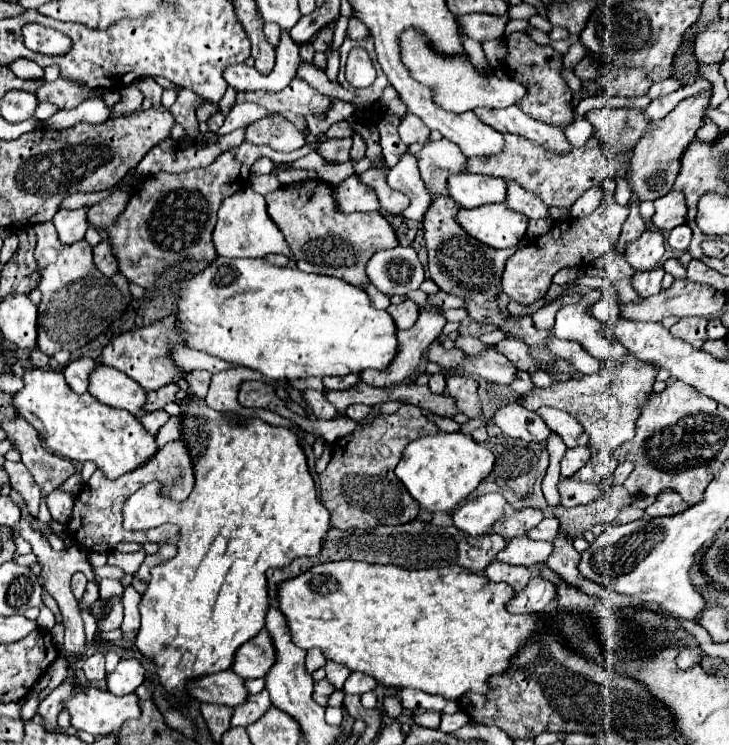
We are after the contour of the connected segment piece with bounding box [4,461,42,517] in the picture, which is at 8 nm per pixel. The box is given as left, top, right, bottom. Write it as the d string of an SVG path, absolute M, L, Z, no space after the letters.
M6 461L4 469L10 475L10 485L28 501L28 509L32 513L32 517L38 515L38 507L40 507L40 487L36 485L36 481L30 477L28 469L22 463L14 463L14 461Z

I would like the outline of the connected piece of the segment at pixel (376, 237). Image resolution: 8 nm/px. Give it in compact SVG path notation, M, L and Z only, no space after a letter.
M306 179L292 185L282 185L266 195L268 215L284 233L284 239L294 253L296 267L304 273L330 275L348 281L356 287L370 285L366 263L376 251L394 249L398 237L394 227L380 211L372 213L340 213L334 199L334 187L322 179Z

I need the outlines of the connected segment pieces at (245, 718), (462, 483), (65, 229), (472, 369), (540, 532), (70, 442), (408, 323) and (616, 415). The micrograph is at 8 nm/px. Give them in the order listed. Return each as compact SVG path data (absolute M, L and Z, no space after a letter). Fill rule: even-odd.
M262 689L256 695L250 695L246 699L246 703L234 707L234 715L232 715L232 725L234 727L246 727L250 723L254 723L258 717L262 717L262 713L266 713L266 709L270 707L270 697L266 693L266 689Z
M438 433L412 441L396 465L394 473L404 483L414 501L434 513L456 509L494 467L494 455L484 445L472 441L470 435L462 433Z
M80 207L80 209L60 209L52 223L56 225L58 237L62 243L76 243L80 239L84 239L84 233L88 229L88 207Z
M492 347L480 355L472 355L470 361L458 365L456 369L460 373L466 373L466 375L470 373L498 385L510 385L518 373L518 369L502 353L494 351Z
M546 517L540 521L540 525L536 525L532 529L532 533L528 537L534 541L552 541L558 535L558 527L560 527L558 523L560 521L556 517ZM538 537L550 537L550 539L538 539Z
M30 367L22 375L24 387L12 395L12 407L32 427L38 429L46 447L70 461L94 461L110 479L118 479L122 473L136 469L156 453L154 435L142 429L138 417L124 409L116 409L100 403L90 393L74 393L62 373L50 369Z
M404 299L400 303L392 303L388 307L388 313L394 315L394 321L396 321L396 327L398 329L408 329L416 323L416 317L418 317L418 307L412 299Z
M630 355L630 361L626 361L626 365L602 365L598 373L584 375L584 379L580 381L570 379L548 389L538 387L534 393L522 399L522 405L530 411L538 411L540 407L554 407L570 413L588 433L588 447L592 451L588 465L574 473L572 479L602 485L616 471L618 461L614 459L614 449L618 449L634 435L634 421L638 419L642 407L648 403L656 373L658 369L654 369L654 365L646 365L644 361L638 361Z

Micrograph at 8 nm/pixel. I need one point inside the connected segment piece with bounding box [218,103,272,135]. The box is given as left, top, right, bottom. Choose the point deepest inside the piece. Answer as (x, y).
(241, 115)

